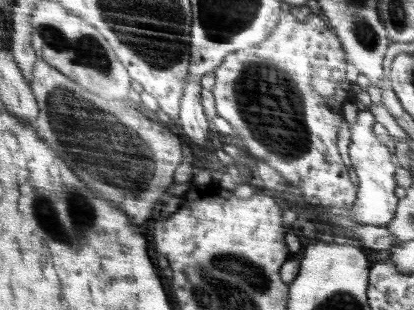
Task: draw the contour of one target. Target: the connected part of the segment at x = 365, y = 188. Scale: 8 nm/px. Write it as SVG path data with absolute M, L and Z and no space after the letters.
M370 109L360 110L356 119L349 125L351 142L348 145L348 155L358 176L359 194L356 197L356 204L353 204L349 210L352 213L352 219L357 224L385 226L395 219L395 212L398 211L396 209L398 197L394 195L394 189L398 187L394 181L398 165L392 161L392 155L386 144L376 136L374 117L372 117Z

